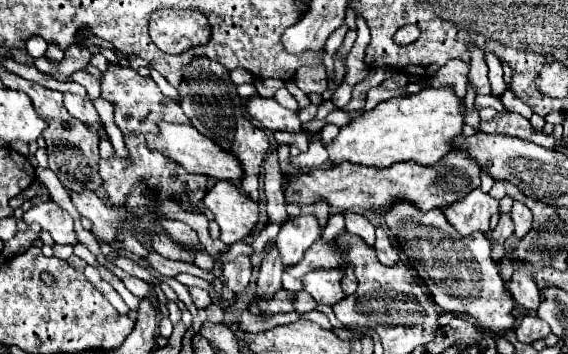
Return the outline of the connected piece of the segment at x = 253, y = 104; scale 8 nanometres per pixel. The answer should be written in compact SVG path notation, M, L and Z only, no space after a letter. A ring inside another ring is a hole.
M255 95L255 97L251 97L247 101L247 113L253 119L257 119L265 129L289 131L289 133L305 133L297 111L281 107L275 99L263 99L263 97Z

